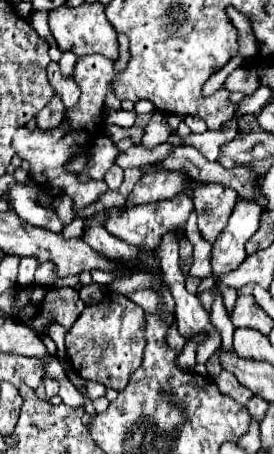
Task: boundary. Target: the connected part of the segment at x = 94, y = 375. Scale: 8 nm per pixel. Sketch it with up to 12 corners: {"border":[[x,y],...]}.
{"border":[[121,293],[65,335],[79,377],[123,389],[139,369],[145,313]]}

